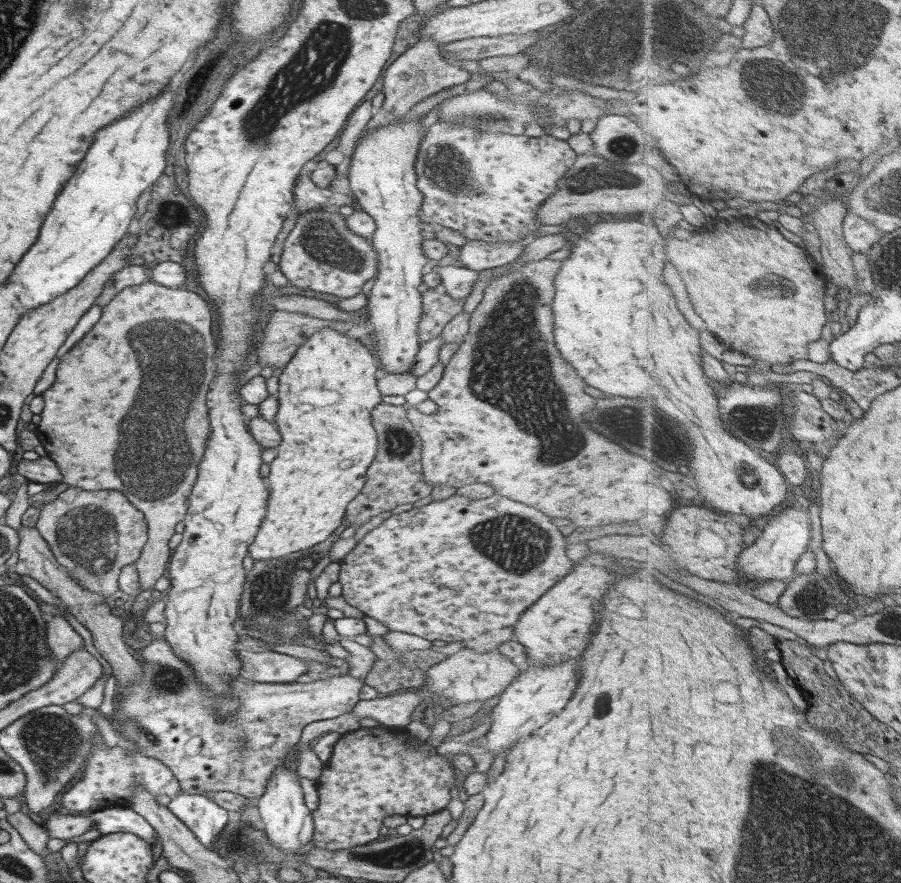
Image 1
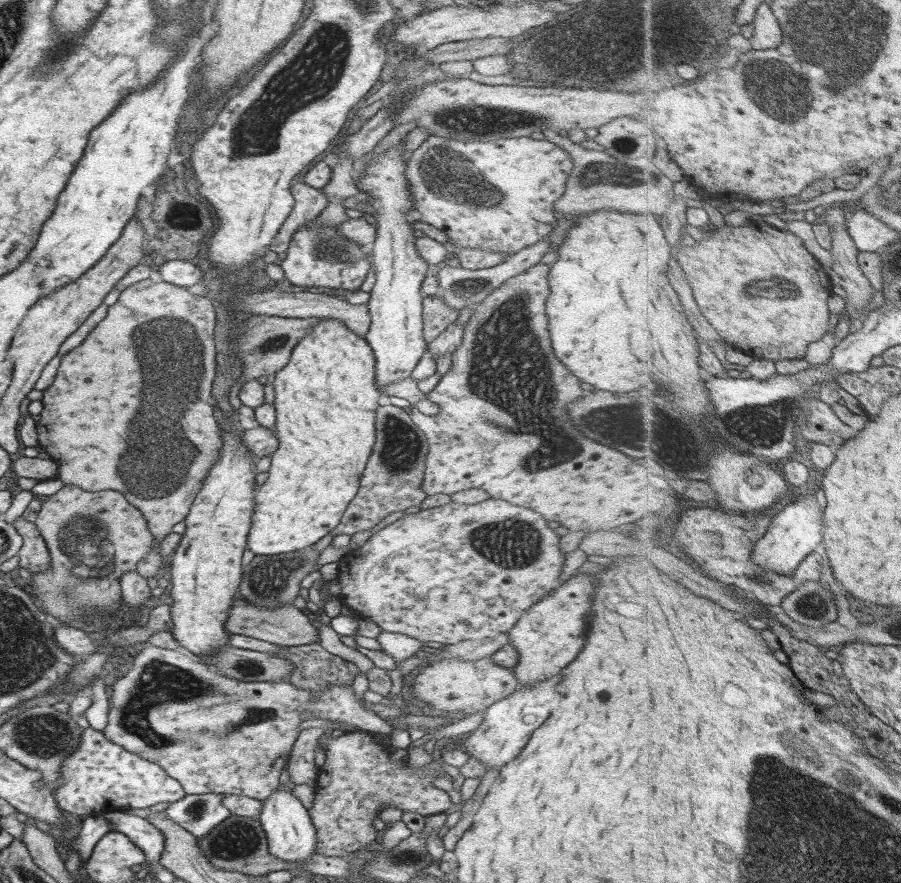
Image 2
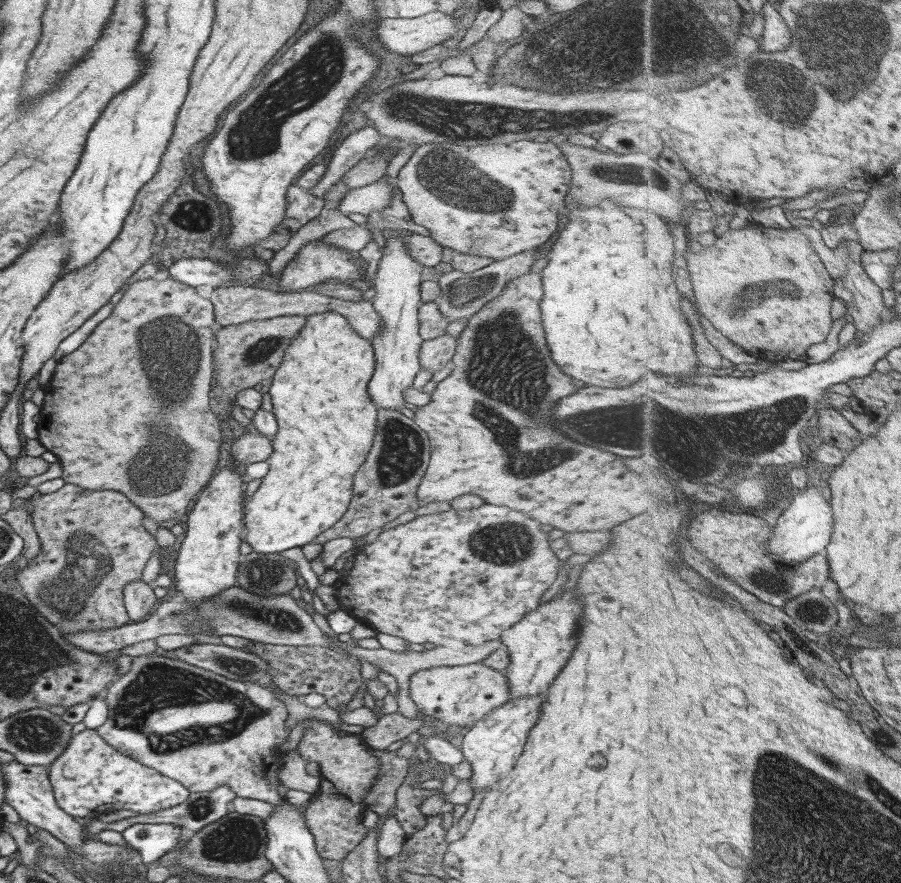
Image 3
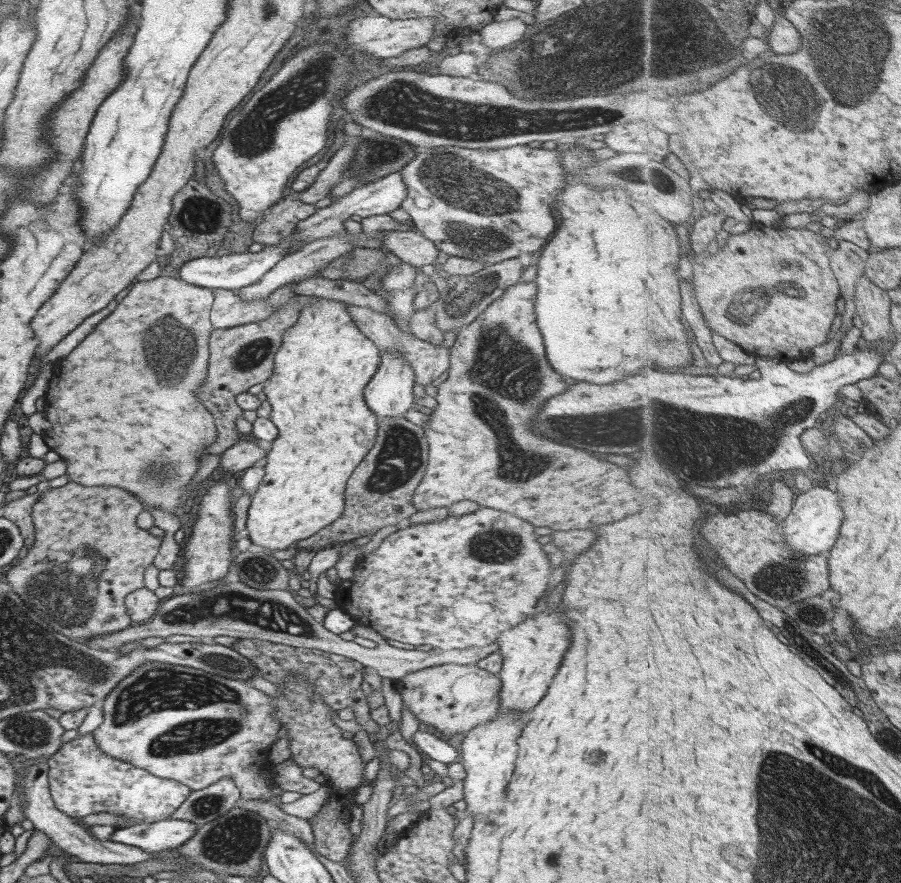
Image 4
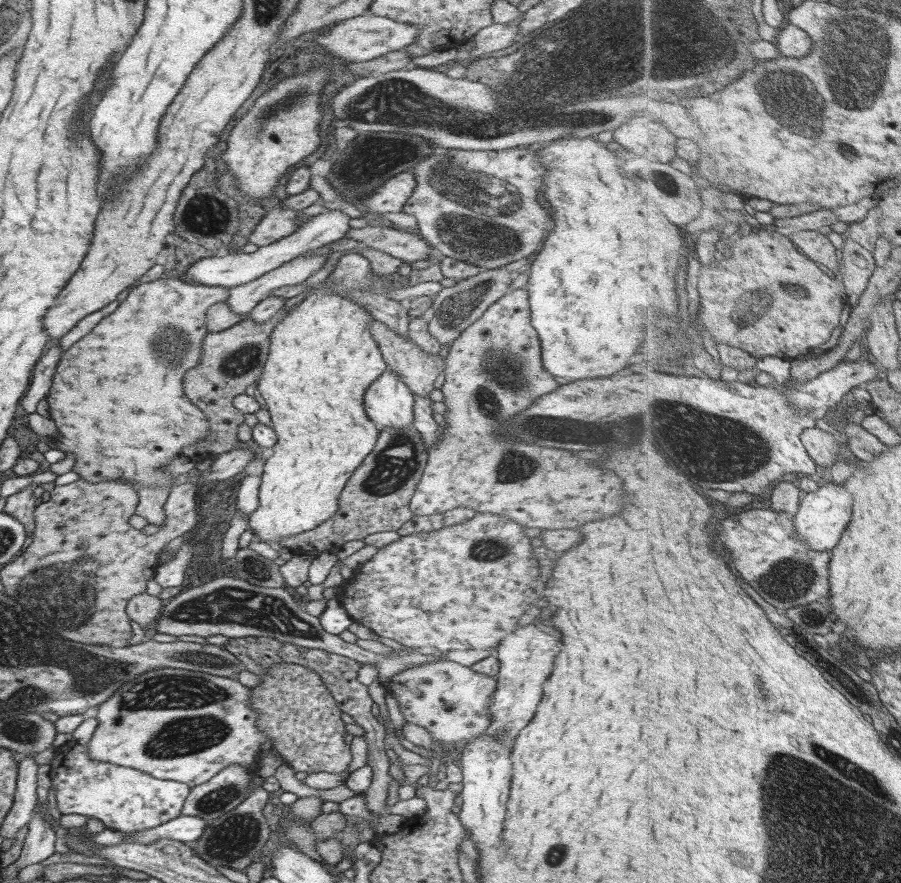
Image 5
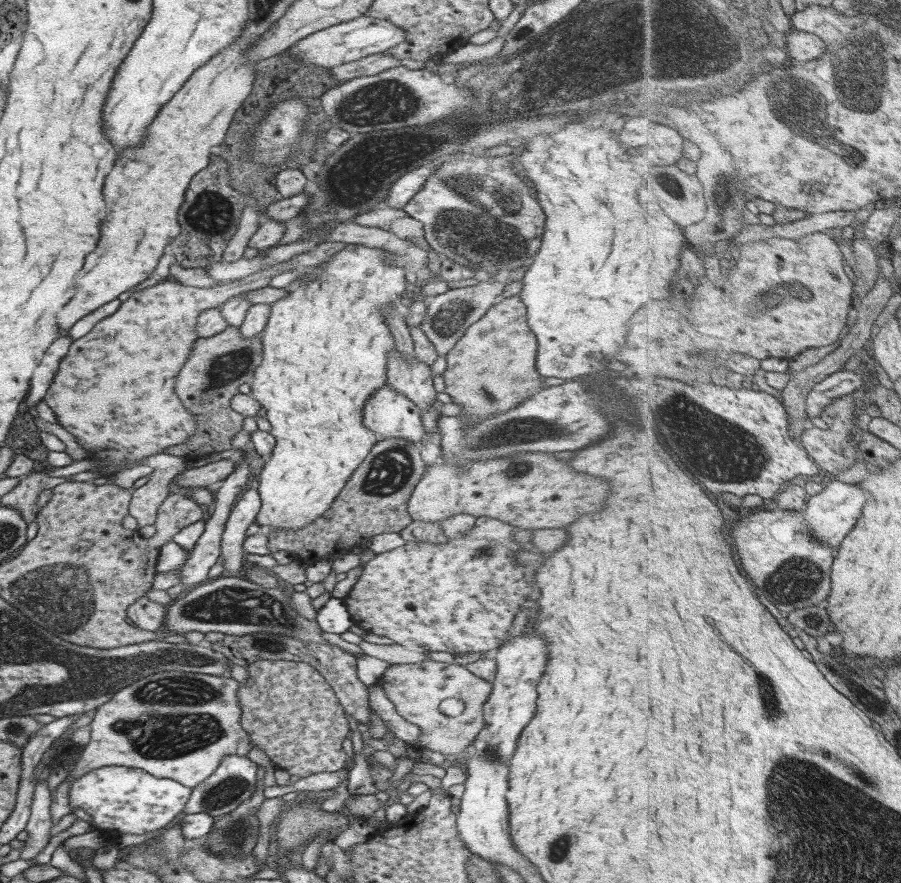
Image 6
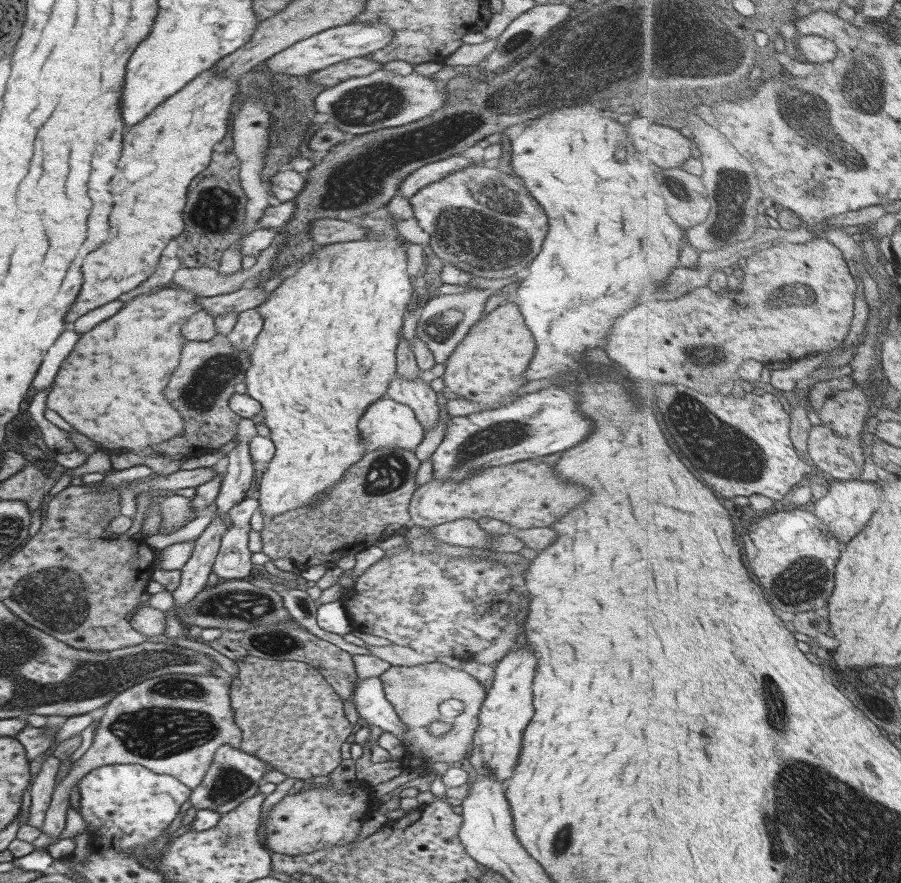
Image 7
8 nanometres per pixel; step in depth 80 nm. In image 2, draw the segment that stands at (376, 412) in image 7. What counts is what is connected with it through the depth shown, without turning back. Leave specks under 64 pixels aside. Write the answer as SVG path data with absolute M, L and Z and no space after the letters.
M402 141L387 149L387 153L379 155L372 165L366 169L366 175L355 186L359 192L365 193L372 202L369 202L375 208L376 219L376 235L374 241L368 245L367 249L373 260L373 270L375 271L375 284L369 292L369 301L366 303L366 308L370 316L370 325L363 339L372 351L374 356L374 386L381 393L382 386L405 380L419 357L426 351L426 344L422 340L422 297L420 294L420 285L425 278L427 271L427 263L417 254L415 250L414 240L417 237L417 232L413 230L403 214L412 208L412 196L408 191L408 184L404 170L406 169L406 161L399 157L399 150L402 146Z

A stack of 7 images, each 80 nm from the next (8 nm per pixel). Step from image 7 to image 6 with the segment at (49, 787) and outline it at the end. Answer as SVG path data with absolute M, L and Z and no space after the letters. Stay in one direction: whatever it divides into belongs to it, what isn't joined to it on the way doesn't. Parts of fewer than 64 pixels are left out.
M38 782L33 790L30 804L30 814L25 826L28 837L24 840L25 849L19 853L21 860L31 860L49 840L52 827L50 810L50 795L46 782Z

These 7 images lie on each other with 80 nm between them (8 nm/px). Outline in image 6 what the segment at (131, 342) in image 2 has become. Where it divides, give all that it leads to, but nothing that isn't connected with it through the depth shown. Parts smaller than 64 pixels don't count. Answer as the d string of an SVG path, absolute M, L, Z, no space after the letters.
M320 242L311 250L281 261L267 270L251 274L243 280L218 284L215 287L189 287L172 280L157 283L139 292L133 292L119 305L116 312L97 322L85 336L77 338L77 348L73 342L69 352L61 360L42 400L51 409L59 425L72 434L77 444L87 452L87 456L91 457L91 460L102 462L89 471L103 480L103 477L113 475L115 472L142 466L135 462L152 454L163 453L166 448L184 442L188 436L194 434L196 422L193 416L195 415L187 413L187 408L183 407L183 403L175 396L174 380L193 348L193 341L198 339L196 319L203 310L217 308L231 297L248 290L267 287L269 279L282 272L301 268L310 269L322 262L327 262L327 258L341 250L344 244L344 242Z

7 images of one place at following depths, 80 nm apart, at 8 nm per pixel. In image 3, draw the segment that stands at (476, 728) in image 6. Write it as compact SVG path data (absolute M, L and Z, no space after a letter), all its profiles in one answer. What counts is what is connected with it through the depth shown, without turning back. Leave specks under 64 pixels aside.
M481 661L461 666L438 666L418 670L408 680L408 695L415 704L418 714L428 719L439 720L446 726L467 726L481 720L488 712L508 701L508 684L503 673L485 666Z

